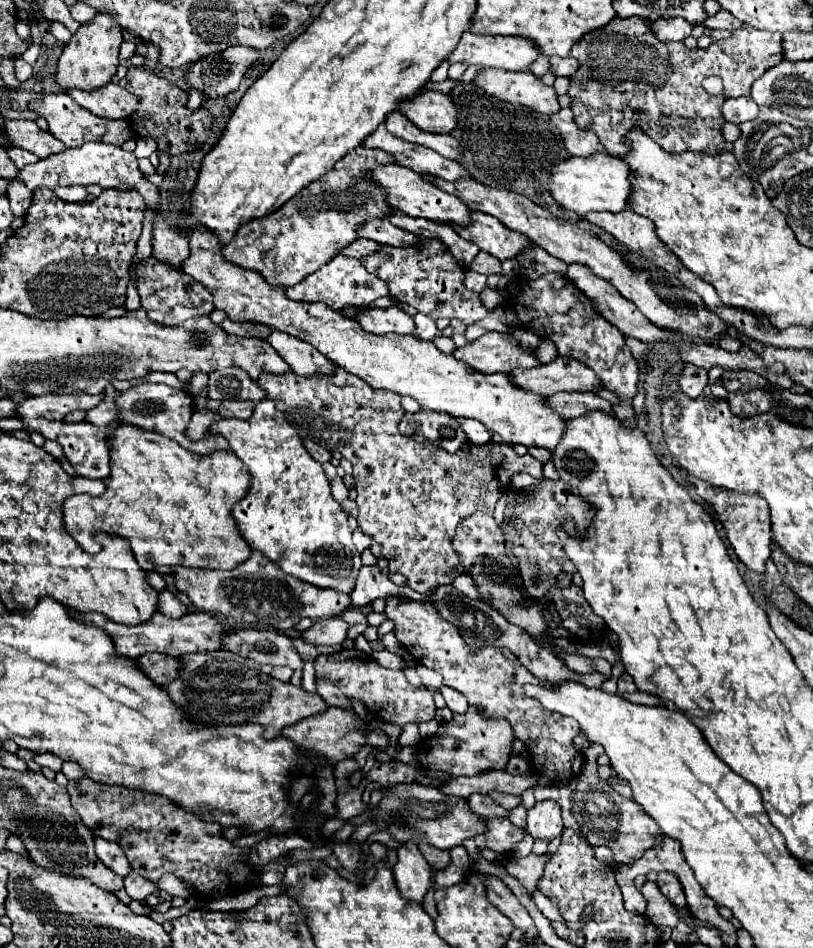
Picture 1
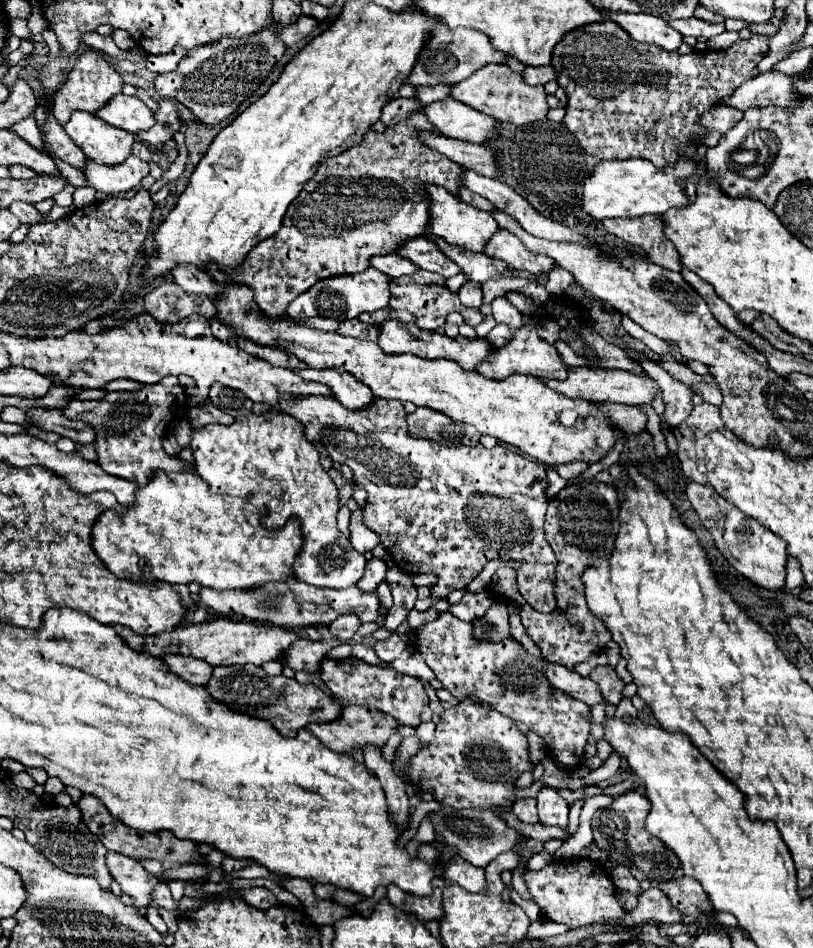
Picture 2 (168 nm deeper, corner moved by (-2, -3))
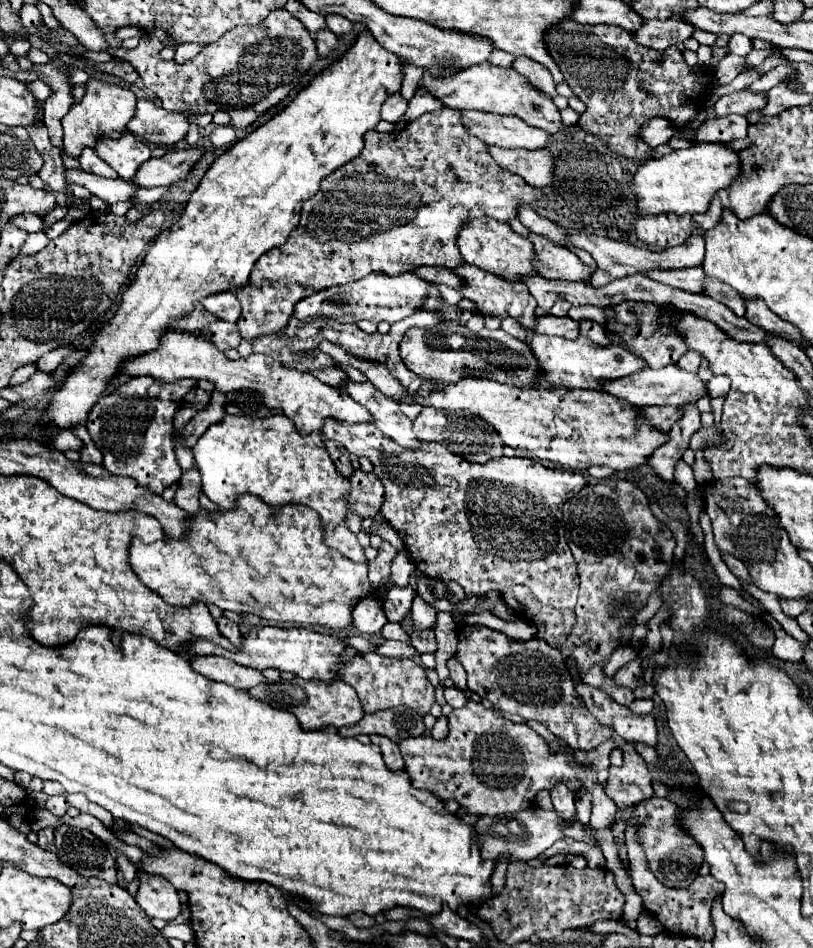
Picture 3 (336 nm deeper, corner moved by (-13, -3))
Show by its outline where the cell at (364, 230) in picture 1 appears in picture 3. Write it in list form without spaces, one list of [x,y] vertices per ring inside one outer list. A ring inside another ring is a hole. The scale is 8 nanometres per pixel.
[[[463,264],[459,268],[455,268],[455,272],[459,272],[461,276],[467,276],[467,288],[463,288],[461,296],[465,296],[467,300],[477,304],[477,312],[483,316],[497,316],[497,318],[505,318],[511,316],[515,320],[519,320],[527,330],[533,330],[535,326],[535,308],[537,302],[535,298],[529,294],[525,284],[507,284],[507,280],[499,280],[497,276],[487,276],[487,272],[479,272],[479,268],[471,268],[469,264]]]

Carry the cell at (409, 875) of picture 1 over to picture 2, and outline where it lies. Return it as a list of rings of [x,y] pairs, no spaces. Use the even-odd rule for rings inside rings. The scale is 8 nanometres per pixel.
[[[440,878],[432,880],[432,888],[434,888],[434,892],[430,896],[412,896],[412,894],[406,894],[400,888],[396,888],[396,884],[390,884],[388,900],[394,906],[398,906],[400,910],[416,914],[416,918],[420,918],[420,922],[442,920],[444,910],[440,910],[440,896],[444,890],[444,880],[440,880]]]

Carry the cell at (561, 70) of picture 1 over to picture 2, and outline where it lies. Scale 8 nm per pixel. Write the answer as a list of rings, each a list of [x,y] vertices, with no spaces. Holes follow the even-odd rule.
[[[528,66],[522,76],[528,84],[546,84],[550,80],[556,80],[556,68],[552,68],[552,66],[542,66],[542,68]]]

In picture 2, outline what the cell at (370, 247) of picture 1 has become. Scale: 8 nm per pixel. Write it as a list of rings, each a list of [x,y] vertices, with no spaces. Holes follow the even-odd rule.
[[[394,252],[384,254],[384,256],[372,256],[370,266],[378,268],[380,272],[384,272],[392,278],[398,278],[402,274],[414,274],[418,270],[416,264],[410,264],[410,260],[404,260],[402,256],[396,256]]]

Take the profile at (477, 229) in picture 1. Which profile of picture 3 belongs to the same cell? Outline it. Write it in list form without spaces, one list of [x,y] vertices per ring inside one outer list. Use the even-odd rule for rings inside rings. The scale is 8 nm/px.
[[[529,234],[535,256],[539,256],[539,274],[551,280],[565,280],[565,282],[589,282],[593,276],[593,268],[583,264],[573,252],[569,252],[565,246],[539,236]]]

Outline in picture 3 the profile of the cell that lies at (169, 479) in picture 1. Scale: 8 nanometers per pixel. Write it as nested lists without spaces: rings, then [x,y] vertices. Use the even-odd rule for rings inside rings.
[[[243,494],[237,500],[237,510],[233,510],[233,512],[207,512],[207,510],[199,510],[195,516],[191,516],[189,528],[191,528],[191,532],[185,538],[181,538],[181,540],[167,538],[163,542],[153,542],[153,544],[143,544],[141,540],[133,540],[131,542],[131,566],[133,566],[135,574],[139,576],[139,580],[151,592],[159,594],[165,604],[181,606],[183,608],[183,606],[191,606],[195,602],[203,602],[203,604],[215,604],[221,610],[231,610],[231,612],[237,612],[237,614],[257,614],[263,620],[293,622],[293,624],[319,624],[319,626],[327,626],[327,628],[333,628],[333,630],[345,630],[347,626],[351,626],[351,612],[353,612],[355,604],[359,604],[359,600],[371,590],[371,584],[367,580],[367,564],[355,564],[355,562],[347,560],[345,556],[341,556],[339,552],[335,552],[333,548],[329,548],[325,544],[325,532],[323,532],[323,524],[319,520],[319,514],[315,514],[307,506],[288,504],[285,507],[279,508],[277,513],[277,508],[267,506],[261,498]]]

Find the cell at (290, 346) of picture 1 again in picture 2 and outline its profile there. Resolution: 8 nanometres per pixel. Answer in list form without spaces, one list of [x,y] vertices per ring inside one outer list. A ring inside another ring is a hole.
[[[300,368],[294,370],[298,376],[322,382],[326,384],[334,396],[346,406],[346,408],[364,408],[364,404],[372,402],[372,392],[368,386],[356,382],[354,376],[350,376],[344,370],[328,368],[328,370],[318,370],[318,368]]]

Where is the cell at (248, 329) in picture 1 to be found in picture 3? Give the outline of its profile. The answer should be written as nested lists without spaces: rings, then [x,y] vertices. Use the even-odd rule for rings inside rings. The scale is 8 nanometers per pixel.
[[[325,368],[325,370],[317,370],[313,372],[315,378],[319,378],[323,384],[333,386],[333,388],[341,388],[341,384],[347,380],[347,374],[343,370],[337,368]]]

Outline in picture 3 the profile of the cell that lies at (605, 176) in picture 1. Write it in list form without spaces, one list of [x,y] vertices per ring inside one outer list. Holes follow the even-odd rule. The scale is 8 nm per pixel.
[[[723,142],[695,144],[687,150],[675,150],[661,158],[641,164],[633,176],[633,192],[637,196],[637,214],[697,214],[707,212],[715,192],[729,188],[741,176],[739,154]]]

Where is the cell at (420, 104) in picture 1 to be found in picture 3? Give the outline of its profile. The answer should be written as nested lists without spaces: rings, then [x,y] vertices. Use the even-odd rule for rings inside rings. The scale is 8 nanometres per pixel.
[[[463,112],[463,124],[467,124],[467,128],[489,146],[539,150],[549,142],[549,132],[529,126],[517,116]]]

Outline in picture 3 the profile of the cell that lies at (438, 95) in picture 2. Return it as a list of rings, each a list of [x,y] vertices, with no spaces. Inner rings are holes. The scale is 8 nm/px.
[[[419,88],[415,92],[415,96],[409,100],[409,108],[405,112],[405,118],[411,122],[411,120],[417,120],[421,114],[425,114],[429,110],[437,110],[441,106],[443,104],[437,98],[433,98],[425,88]]]

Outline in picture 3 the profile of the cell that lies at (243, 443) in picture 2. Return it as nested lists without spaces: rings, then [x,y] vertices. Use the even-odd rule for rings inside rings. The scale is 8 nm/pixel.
[[[225,414],[197,440],[193,458],[201,474],[203,494],[221,510],[235,510],[239,494],[261,496],[267,504],[309,506],[323,520],[327,546],[353,562],[367,562],[357,536],[345,528],[349,482],[337,472],[321,434],[301,436],[295,424],[281,414],[269,418]]]

